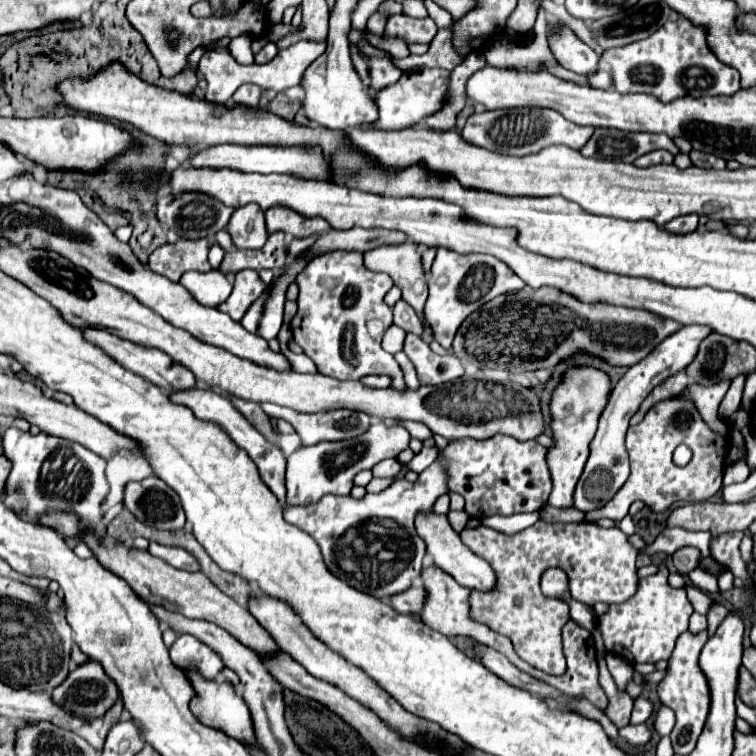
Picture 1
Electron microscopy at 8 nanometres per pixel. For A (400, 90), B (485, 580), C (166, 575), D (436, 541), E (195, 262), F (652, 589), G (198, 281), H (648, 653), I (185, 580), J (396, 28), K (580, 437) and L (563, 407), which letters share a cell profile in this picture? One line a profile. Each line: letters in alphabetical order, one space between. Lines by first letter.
A
B D
C I
E
F H
G
J
K L

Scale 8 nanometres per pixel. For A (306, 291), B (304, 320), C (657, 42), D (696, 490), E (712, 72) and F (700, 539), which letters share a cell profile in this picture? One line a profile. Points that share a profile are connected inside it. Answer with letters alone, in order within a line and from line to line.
A B
C E
D
F

